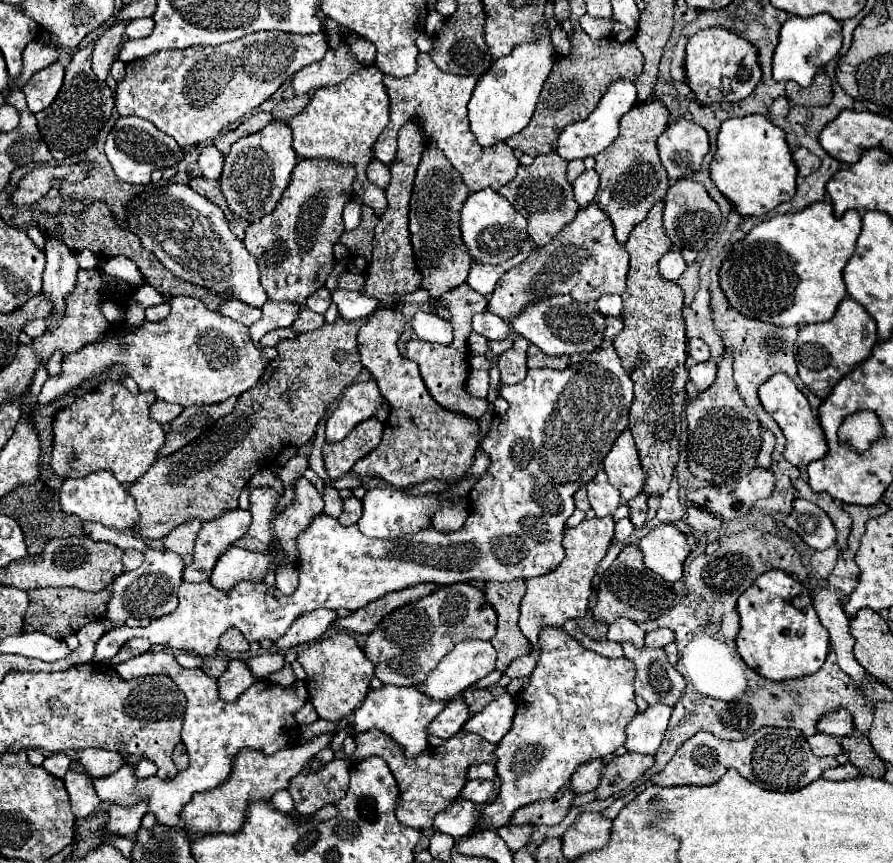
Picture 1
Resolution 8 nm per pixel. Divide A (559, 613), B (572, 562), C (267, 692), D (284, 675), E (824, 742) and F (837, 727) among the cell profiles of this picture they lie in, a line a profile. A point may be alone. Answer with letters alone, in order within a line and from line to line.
A B
C
D
E
F

